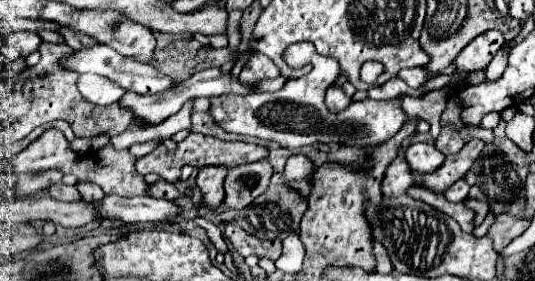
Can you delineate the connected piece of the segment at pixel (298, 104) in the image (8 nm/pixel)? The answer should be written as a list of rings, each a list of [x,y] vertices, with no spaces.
[[[332,56],[314,58],[314,68],[296,80],[288,80],[278,92],[260,92],[260,94],[222,94],[210,98],[212,108],[210,114],[214,120],[226,130],[234,134],[254,136],[268,142],[278,142],[282,148],[302,148],[312,144],[340,144],[340,146],[356,146],[370,148],[388,142],[408,120],[402,110],[402,96],[390,100],[362,100],[350,102],[342,112],[330,112],[324,94],[326,88],[337,79],[340,73],[339,63]]]

